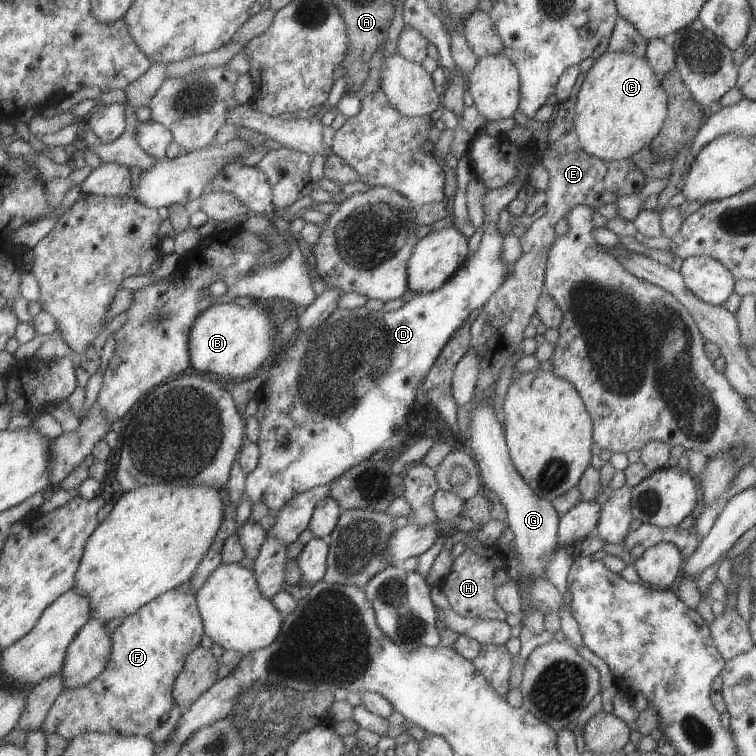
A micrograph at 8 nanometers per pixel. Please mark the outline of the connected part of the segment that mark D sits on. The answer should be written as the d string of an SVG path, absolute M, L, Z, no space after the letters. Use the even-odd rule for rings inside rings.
M519 159L516 168L516 176L507 185L499 187L498 189L485 189L482 196L483 211L489 211L482 222L482 235L477 250L465 260L465 264L459 267L450 277L447 282L443 283L437 290L430 293L417 293L417 296L411 298L408 302L403 303L398 309L393 311L370 311L363 306L355 306L353 309L338 309L336 308L321 324L309 328L307 332L301 332L297 336L297 340L293 344L287 346L287 352L283 353L283 358L275 365L271 366L267 380L256 390L255 398L258 400L258 407L254 417L259 423L259 434L256 445L258 446L258 463L257 466L249 472L245 477L245 486L243 492L245 496L249 496L251 506L254 503L262 502L269 508L269 513L279 510L294 494L306 491L307 489L319 486L328 485L331 480L337 478L344 470L350 466L360 463L362 460L368 459L371 454L378 450L385 450L389 452L392 448L399 448L403 445L405 440L405 432L407 432L407 412L415 402L415 394L417 394L417 387L422 382L425 373L431 368L432 362L435 362L438 352L444 345L444 342L451 336L451 333L463 324L463 320L467 318L468 313L473 312L479 306L483 306L489 295L504 281L508 266L504 265L499 260L499 253L502 247L502 238L496 229L495 212L502 209L509 204L509 201L515 197L519 188L526 182L529 167L524 161Z

